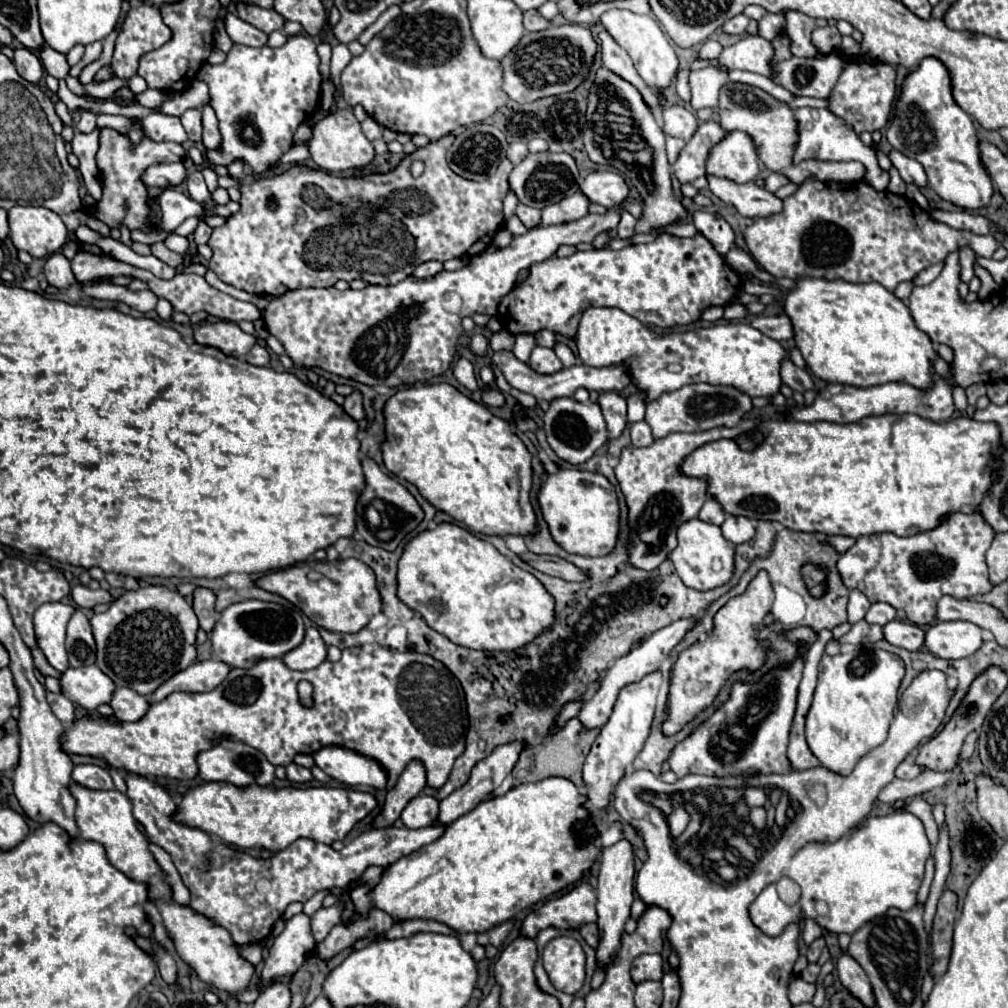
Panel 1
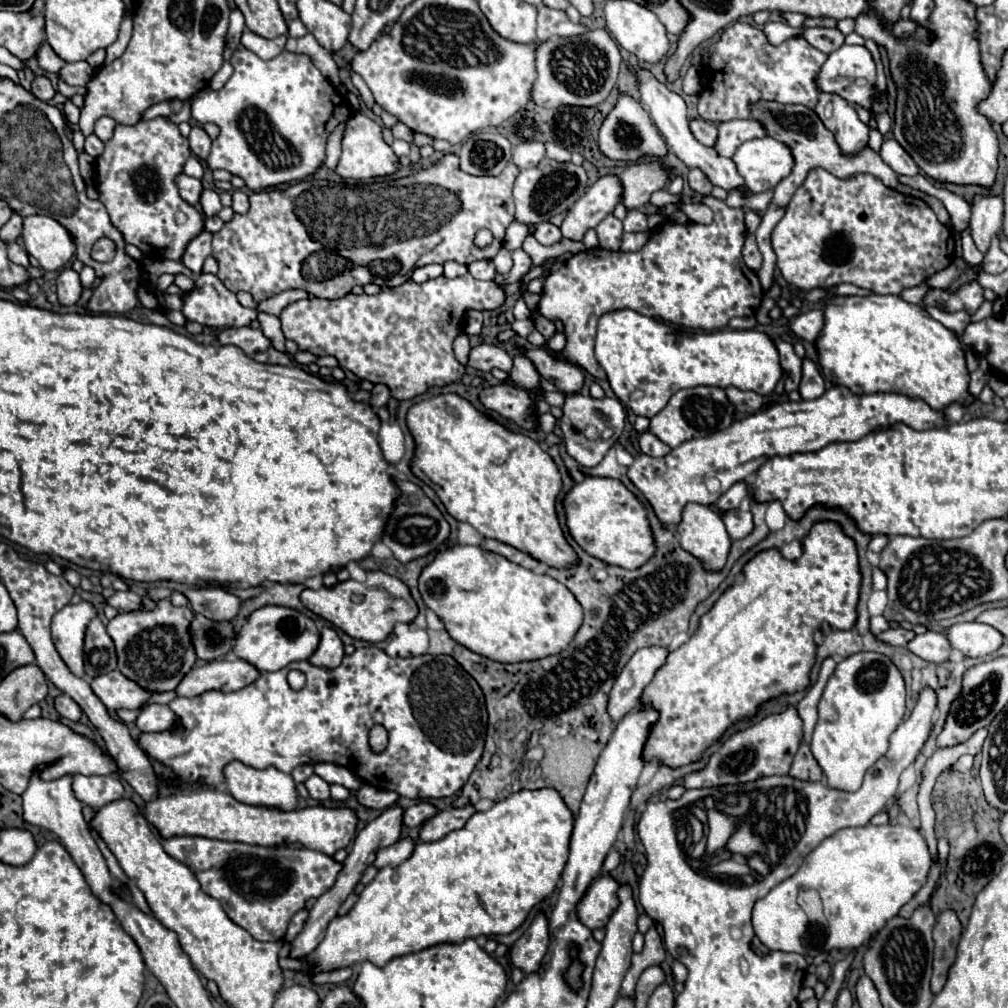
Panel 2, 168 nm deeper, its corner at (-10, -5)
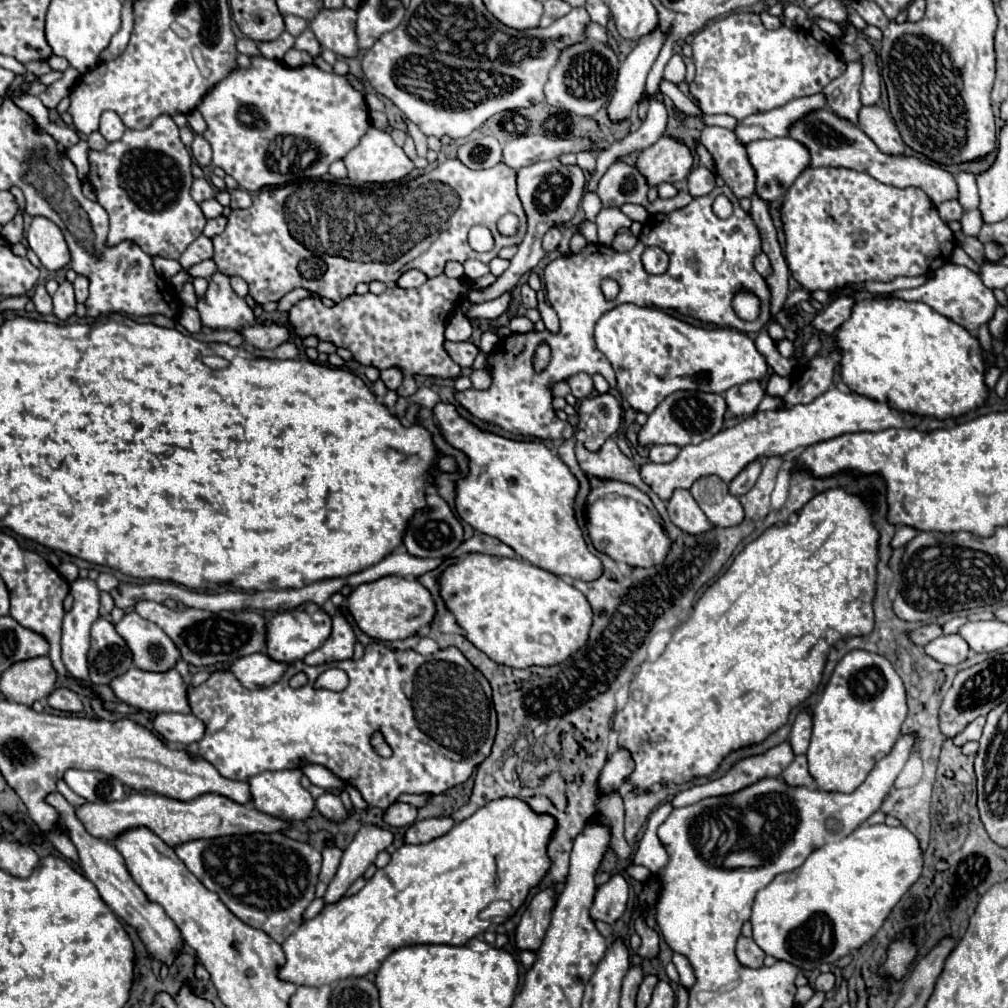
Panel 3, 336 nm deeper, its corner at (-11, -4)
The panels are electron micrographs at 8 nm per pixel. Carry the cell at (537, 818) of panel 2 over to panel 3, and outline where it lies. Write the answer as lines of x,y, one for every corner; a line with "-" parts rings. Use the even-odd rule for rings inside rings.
502,797
478,809
472,817
456,823
446,835
422,845
402,845
392,853
386,867
378,869
364,889
352,897
342,897
334,905
326,905
314,919
302,923
284,943
286,965
280,969
284,981
296,985
332,985
348,977
364,977
374,973
380,963
396,949
408,945
466,945
472,937
482,935
492,921
482,921
478,913
492,901
506,899
514,911
526,901
530,889
538,887
550,869
548,843
558,823
548,813
536,813
528,803
516,797

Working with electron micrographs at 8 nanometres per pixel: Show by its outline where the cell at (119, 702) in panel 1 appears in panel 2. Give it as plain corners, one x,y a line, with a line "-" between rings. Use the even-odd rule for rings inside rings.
151,704
145,710
141,710
137,718
137,728
141,732
165,732
171,730
173,726
179,726
177,714
169,706
161,704

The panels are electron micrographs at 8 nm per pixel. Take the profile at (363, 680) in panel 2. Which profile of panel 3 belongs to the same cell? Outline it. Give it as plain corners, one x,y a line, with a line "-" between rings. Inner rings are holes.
370,643
364,649
362,659
338,661
334,667
344,669
350,677
348,687
340,693
314,689
314,681
322,671
326,671
326,665
310,667
304,661
290,663
280,681
256,691
242,687
228,671
214,671
208,681
188,693
188,705
206,725
206,731
200,741
186,747
186,753
206,759
222,777
234,781
246,781
248,777
264,771
300,769
310,763
324,765
344,783
356,787
366,803
380,809
388,809
400,793
440,795
456,785
462,785
490,755
496,735
492,691
486,677
472,667
456,647
440,649
438,653
424,657
412,649
392,650
380,643
-
296,671
304,671
308,675
308,683
300,689
292,689
288,685
290,673
-
374,731
382,731
386,743
392,747
394,753
390,759
374,753
370,745
370,735

